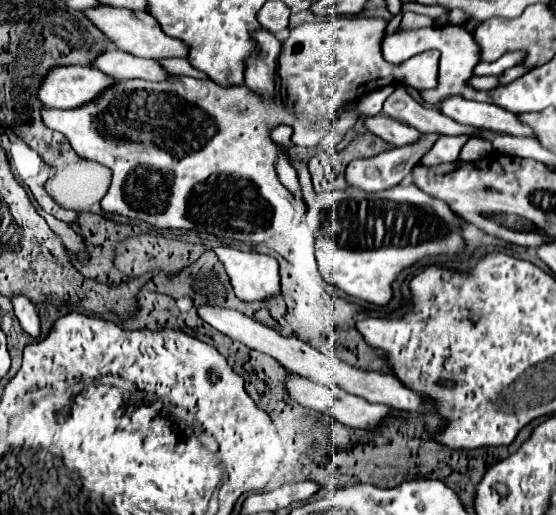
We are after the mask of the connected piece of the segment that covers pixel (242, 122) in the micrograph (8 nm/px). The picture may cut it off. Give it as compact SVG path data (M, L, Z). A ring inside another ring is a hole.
M332 16L330 20L316 20L310 24L300 24L296 28L290 30L290 36L284 40L282 44L282 52L278 56L278 86L280 92L276 98L262 98L256 92L248 90L248 86L230 86L230 88L222 88L216 86L210 80L196 80L196 78L188 78L188 76L176 76L176 80L166 80L166 82L148 82L148 80L122 80L116 82L116 88L110 88L108 92L104 92L104 96L100 96L100 100L94 100L92 104L86 104L84 108L76 108L72 112L60 112L54 108L44 108L42 110L42 120L48 128L62 132L68 142L72 144L72 148L86 160L92 162L102 162L106 168L112 170L112 186L108 190L108 194L102 198L102 210L108 214L122 214L130 220L144 220L146 224L154 226L154 228L182 228L182 230L196 230L196 232L208 232L208 234L216 234L216 236L224 236L224 238L234 238L234 240L242 240L248 244L260 244L268 238L272 238L274 234L282 232L288 226L300 224L304 214L306 214L306 204L302 198L294 196L288 188L282 186L276 174L276 156L280 150L276 148L276 144L270 140L270 130L278 124L286 124L286 120L320 120L320 122L336 122L336 114L344 104L350 104L354 100L358 100L360 96L388 86L388 84L398 84L400 80L404 80L406 84L410 84L412 88L420 90L420 88L434 88L438 82L438 66L440 53L437 50L427 50L419 53L410 59L406 60L400 66L388 64L386 60L382 60L382 40L386 36L386 26L388 20L384 18L364 18L364 16L356 16L356 18L346 18L344 16Z

